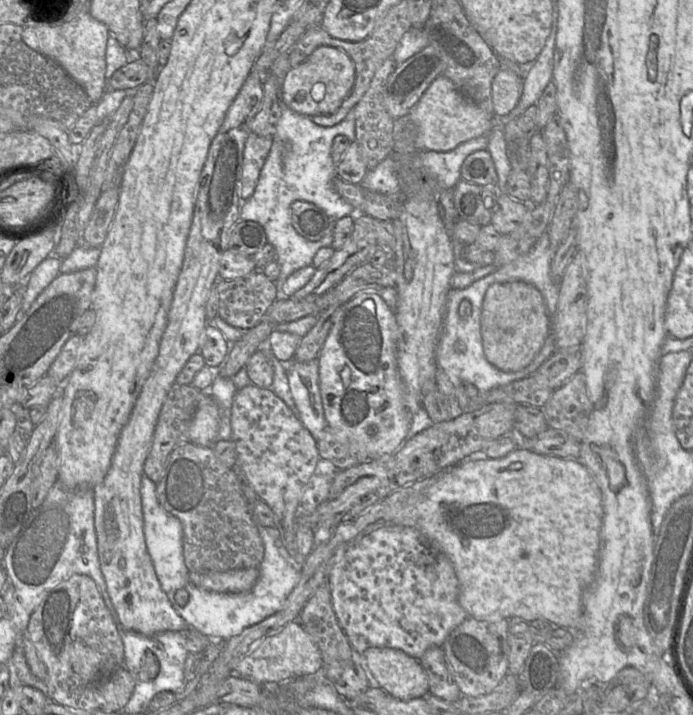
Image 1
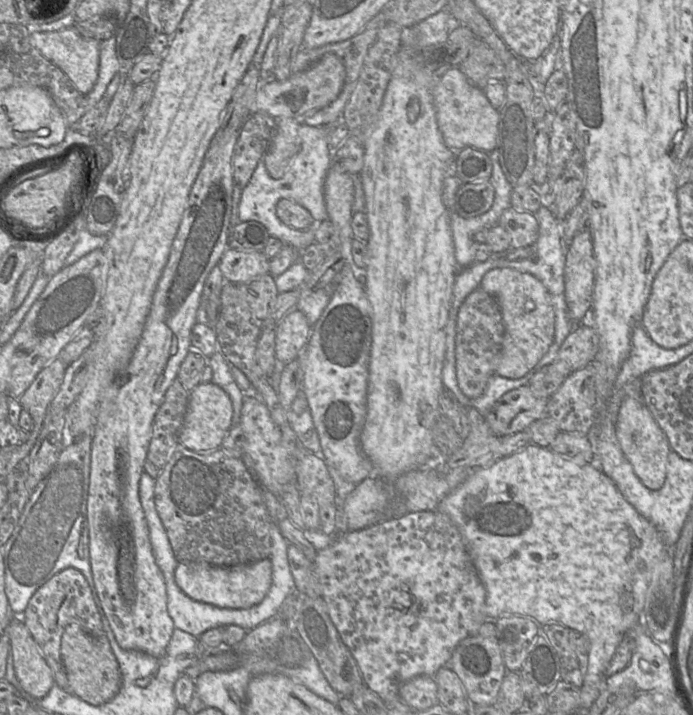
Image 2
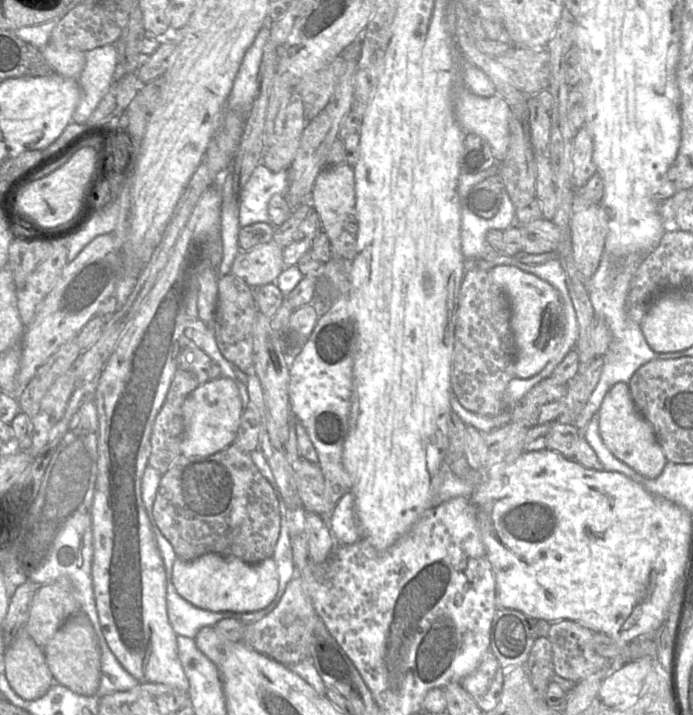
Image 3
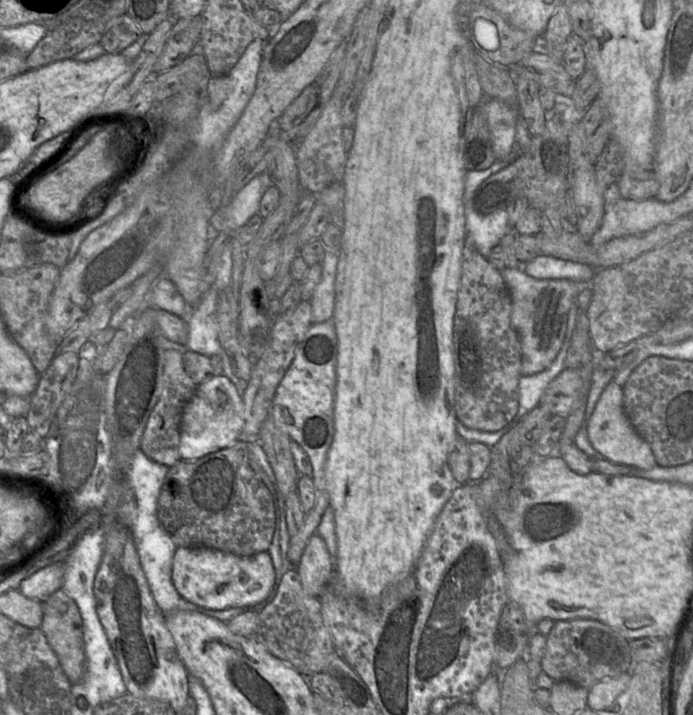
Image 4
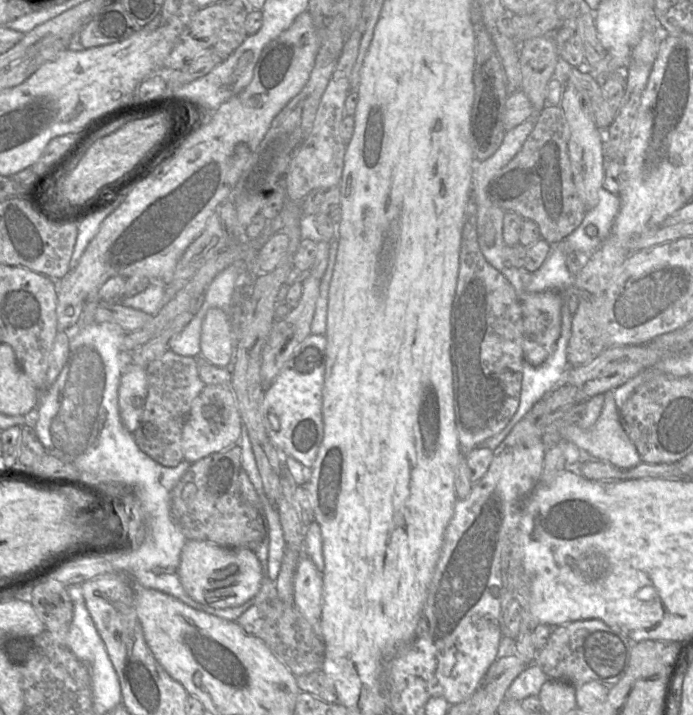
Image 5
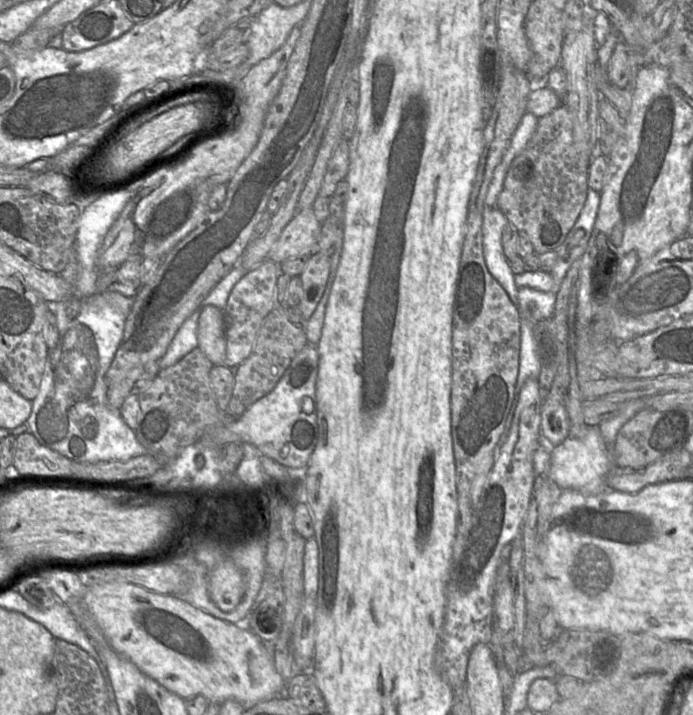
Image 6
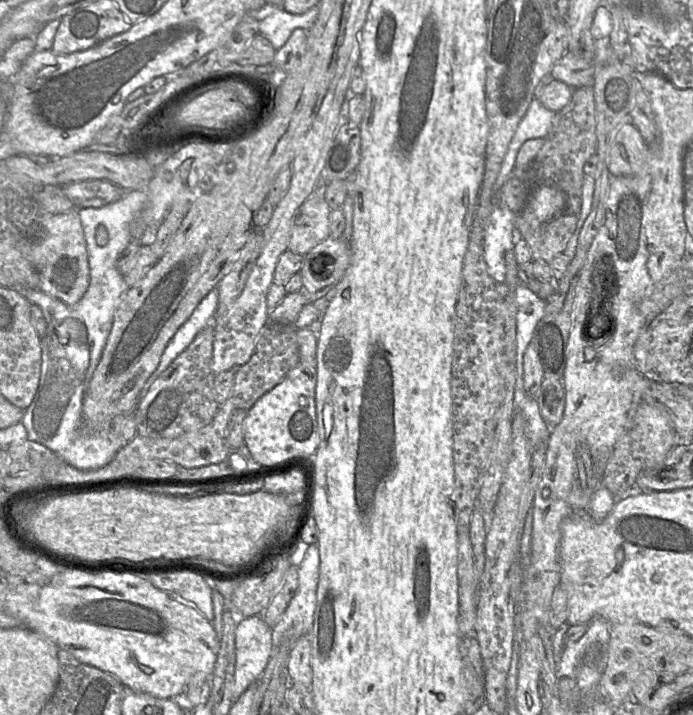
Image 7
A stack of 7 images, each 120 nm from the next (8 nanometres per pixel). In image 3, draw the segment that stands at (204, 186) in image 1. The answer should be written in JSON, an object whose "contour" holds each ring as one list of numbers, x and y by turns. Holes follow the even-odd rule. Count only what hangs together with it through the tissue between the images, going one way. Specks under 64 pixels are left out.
{"contour":[[213,184,200,196,166,266,103,367,94,394,98,415,98,460,92,504,94,551,91,576,103,635,119,663,140,684,161,683,182,691,189,690,189,681,179,659,177,635,167,615,165,569,152,523,142,501,141,480,151,453,150,436,153,423,178,369,179,356,183,350,181,337,186,322,192,319,186,313,188,300,192,293,198,293,199,276,210,267,214,245,222,244,221,206,221,189]]}

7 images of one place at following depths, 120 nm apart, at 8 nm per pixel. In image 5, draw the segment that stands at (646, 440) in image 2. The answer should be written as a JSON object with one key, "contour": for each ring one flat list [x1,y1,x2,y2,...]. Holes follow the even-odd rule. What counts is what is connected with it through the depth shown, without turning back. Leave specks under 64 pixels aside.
{"contour":[[614,391,604,394,602,410,593,427,584,430,578,425,563,426,560,438,563,441,573,442,584,454,588,454,593,459,608,462,621,470,636,467,642,462,635,445,622,426,620,412,614,399]]}

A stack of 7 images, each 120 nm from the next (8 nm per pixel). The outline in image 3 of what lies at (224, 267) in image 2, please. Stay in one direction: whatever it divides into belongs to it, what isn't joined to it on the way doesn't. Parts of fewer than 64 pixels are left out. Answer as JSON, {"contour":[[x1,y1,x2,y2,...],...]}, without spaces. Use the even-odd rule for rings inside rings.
{"contour":[[272,240,236,256,231,274,242,279,250,287,258,287,276,281,285,269,283,249]]}

